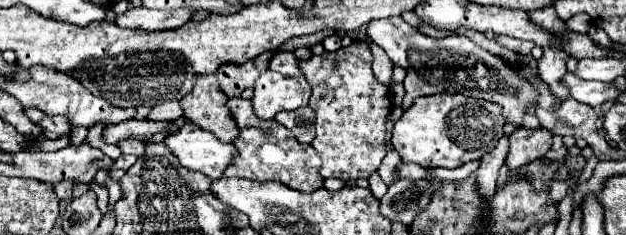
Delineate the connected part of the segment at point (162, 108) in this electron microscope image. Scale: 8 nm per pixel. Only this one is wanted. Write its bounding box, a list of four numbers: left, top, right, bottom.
[150,100,184,122]

